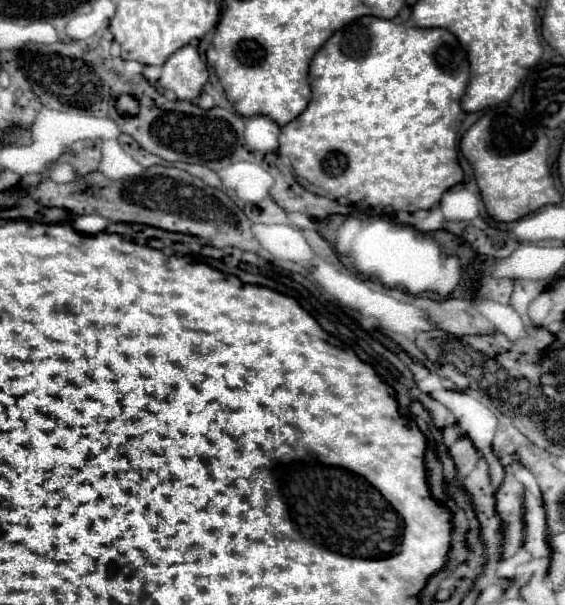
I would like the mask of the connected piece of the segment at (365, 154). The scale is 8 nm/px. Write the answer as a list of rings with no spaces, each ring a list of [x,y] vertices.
[[[362,16],[362,18],[354,20],[352,24],[344,26],[342,30],[338,30],[334,36],[330,36],[330,40],[312,58],[312,64],[310,64],[312,100],[310,100],[308,108],[298,118],[294,118],[290,124],[286,124],[282,128],[282,134],[280,134],[280,140],[278,140],[280,142],[278,154],[284,152],[284,156],[290,160],[290,164],[294,166],[298,176],[302,176],[310,184],[326,190],[334,198],[344,196],[352,204],[364,200],[372,208],[374,206],[380,206],[380,208],[394,206],[396,210],[400,210],[400,208],[428,210],[442,198],[442,194],[448,188],[460,184],[462,178],[464,178],[462,168],[458,164],[456,130],[459,128],[462,115],[460,98],[462,98],[462,94],[466,90],[466,84],[468,84],[468,58],[466,58],[466,52],[462,50],[462,46],[458,44],[458,40],[456,40],[456,36],[452,32],[448,32],[444,28],[409,27],[404,24],[397,24],[393,20],[376,18],[376,16]]]

